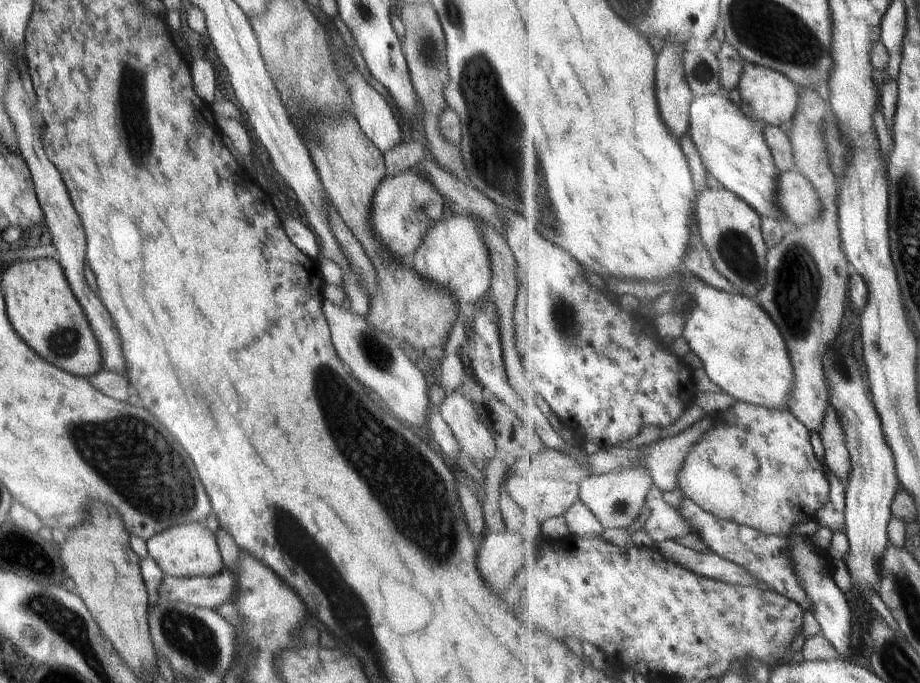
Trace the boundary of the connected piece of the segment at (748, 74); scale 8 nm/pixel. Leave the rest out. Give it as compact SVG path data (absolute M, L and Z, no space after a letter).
M747 63L739 90L742 98L752 106L756 117L766 124L788 127L801 107L802 88L788 75L756 63Z

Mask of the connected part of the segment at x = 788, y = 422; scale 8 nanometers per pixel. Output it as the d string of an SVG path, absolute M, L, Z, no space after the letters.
M738 401L732 408L722 411L715 415L713 427L706 433L706 436L694 447L692 453L687 458L684 468L679 474L679 486L682 488L686 498L694 500L703 506L708 512L713 512L716 516L723 519L730 519L740 524L758 529L769 535L789 537L792 530L798 524L804 524L809 520L817 521L819 512L827 507L831 499L830 479L826 476L826 470L822 462L816 456L814 444L812 444L811 430L791 411L782 409L771 409L762 405L753 405L746 401Z

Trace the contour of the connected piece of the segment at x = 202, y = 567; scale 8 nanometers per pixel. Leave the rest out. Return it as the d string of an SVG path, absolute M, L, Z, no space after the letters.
M186 523L167 528L149 538L146 544L149 556L165 575L178 578L211 577L226 568L218 550L215 534L204 523Z

